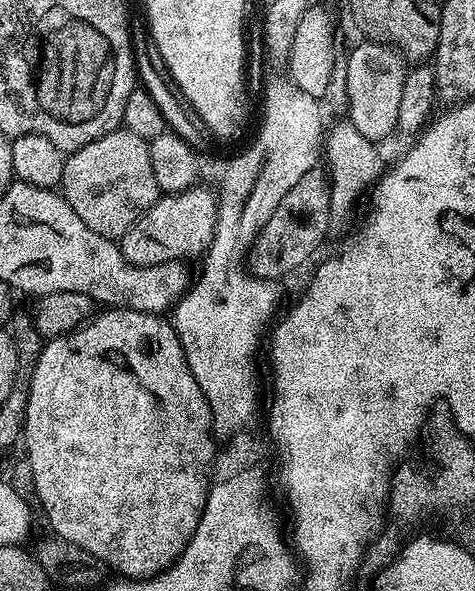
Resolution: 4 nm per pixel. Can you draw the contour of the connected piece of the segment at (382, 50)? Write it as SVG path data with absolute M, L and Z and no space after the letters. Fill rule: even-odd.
M362 42L347 56L347 112L351 124L365 138L382 142L397 132L397 110L401 106L401 90L409 71L408 61L398 48L378 42Z

